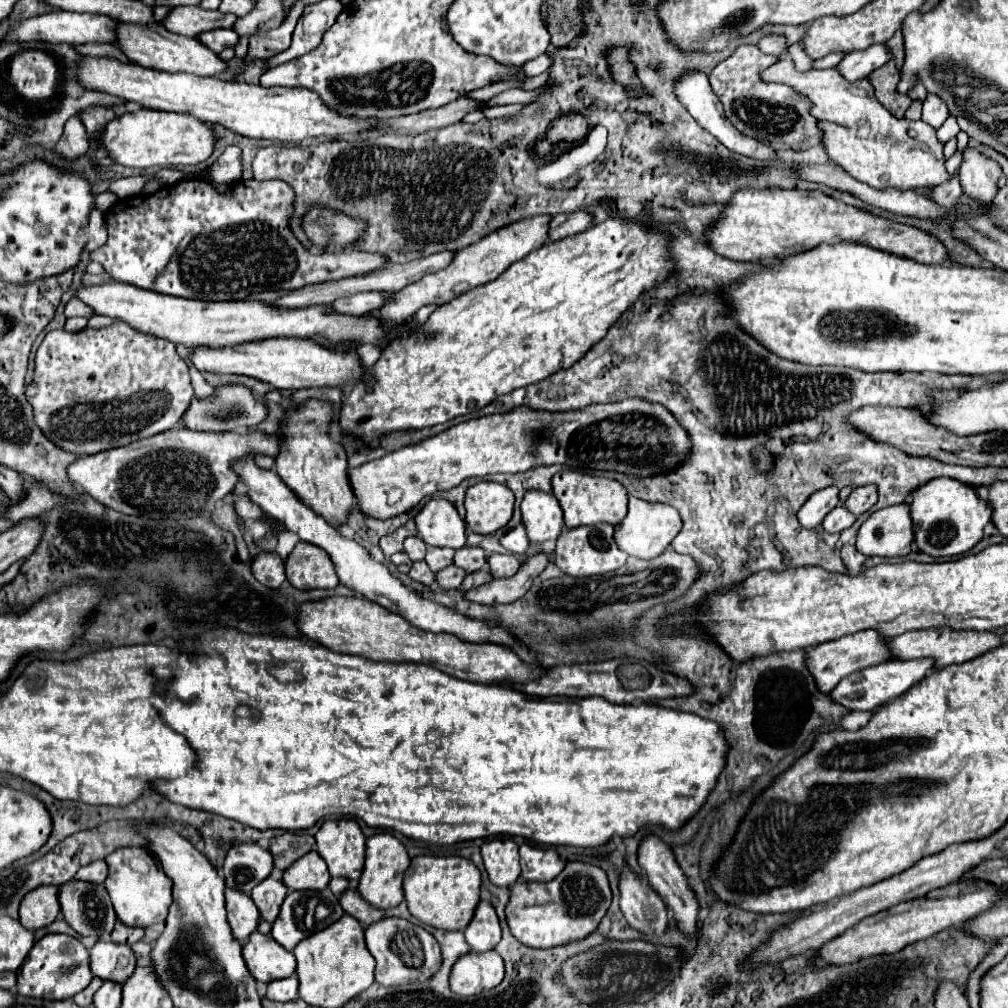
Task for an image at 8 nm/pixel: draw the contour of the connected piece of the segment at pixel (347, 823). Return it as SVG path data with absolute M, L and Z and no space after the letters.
M326 820L322 828L316 834L316 846L318 854L328 864L328 870L332 876L342 876L348 880L358 880L360 872L364 868L364 834L356 820Z

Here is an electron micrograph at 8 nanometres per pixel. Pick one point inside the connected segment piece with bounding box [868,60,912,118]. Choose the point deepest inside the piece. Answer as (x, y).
(885, 80)

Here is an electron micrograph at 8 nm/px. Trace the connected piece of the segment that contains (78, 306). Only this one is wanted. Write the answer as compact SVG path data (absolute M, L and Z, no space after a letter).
M75 297L65 305L64 315L66 318L77 316L90 318L94 315L94 312L91 307L87 306L85 303Z

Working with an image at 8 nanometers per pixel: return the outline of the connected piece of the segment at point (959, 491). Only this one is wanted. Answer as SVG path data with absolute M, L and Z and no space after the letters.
M936 478L912 492L910 502L914 522L914 544L930 556L958 556L982 540L982 530L990 522L990 506L972 486L952 478Z

